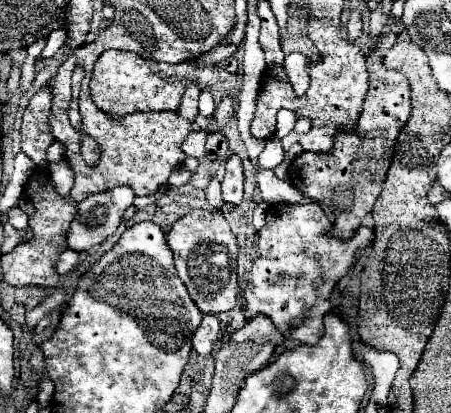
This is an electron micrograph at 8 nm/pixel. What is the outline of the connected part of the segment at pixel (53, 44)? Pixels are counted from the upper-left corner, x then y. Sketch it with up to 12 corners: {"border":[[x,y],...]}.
{"border":[[67,28],[51,32],[43,58],[51,58],[65,42]]}

